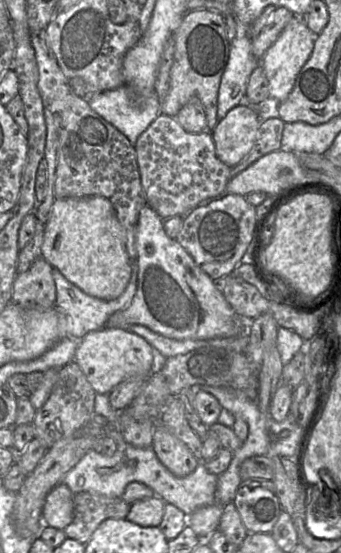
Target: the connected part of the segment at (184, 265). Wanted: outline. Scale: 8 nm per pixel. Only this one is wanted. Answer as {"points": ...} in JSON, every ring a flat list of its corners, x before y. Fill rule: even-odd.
{"points":[[145,205,139,213,136,250,138,280,133,301,128,309,112,314,105,327,128,329,131,325,140,324,165,337,178,340,233,337,243,332,247,321,234,312,216,287,215,281,195,263,176,239,167,236,163,228,163,219,149,205]]}

